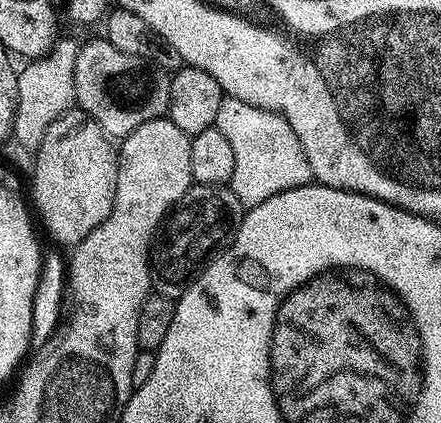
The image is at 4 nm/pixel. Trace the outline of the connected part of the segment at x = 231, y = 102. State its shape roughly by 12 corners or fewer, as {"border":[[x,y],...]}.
{"border":[[223,97],[214,126],[243,208],[312,176],[286,118]]}

